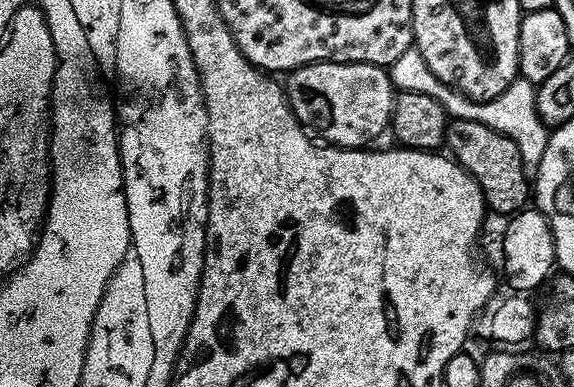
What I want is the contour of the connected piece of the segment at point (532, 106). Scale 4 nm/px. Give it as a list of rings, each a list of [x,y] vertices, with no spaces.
[[[417,49],[400,53],[400,57],[396,57],[396,61],[390,64],[388,70],[390,79],[394,82],[398,91],[424,93],[436,102],[441,103],[447,116],[454,119],[471,119],[512,137],[512,141],[516,141],[516,145],[520,149],[520,157],[527,172],[537,172],[540,161],[544,157],[544,149],[550,140],[550,131],[547,124],[543,123],[538,115],[538,106],[536,105],[538,93],[535,84],[519,77],[514,79],[512,85],[508,85],[508,89],[504,89],[504,93],[500,93],[495,99],[481,101],[470,99],[464,93],[454,90],[446,83],[441,83],[432,73],[432,69],[428,69],[424,57]]]

